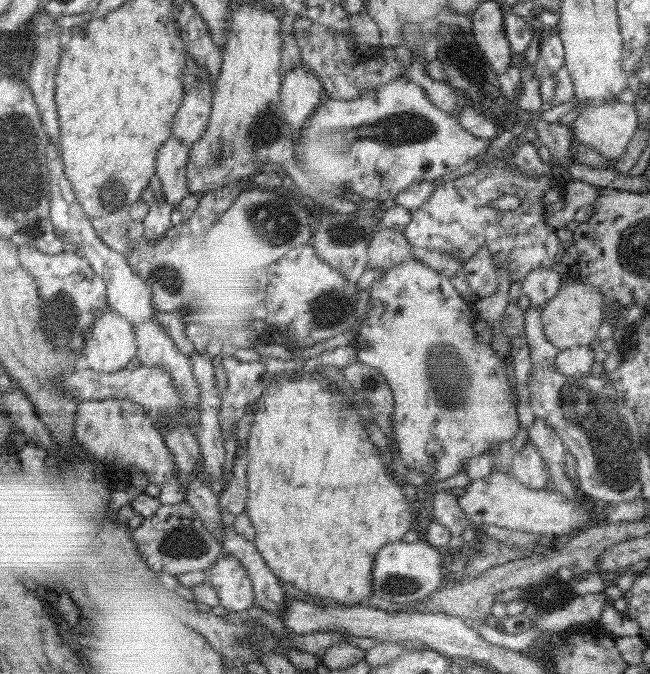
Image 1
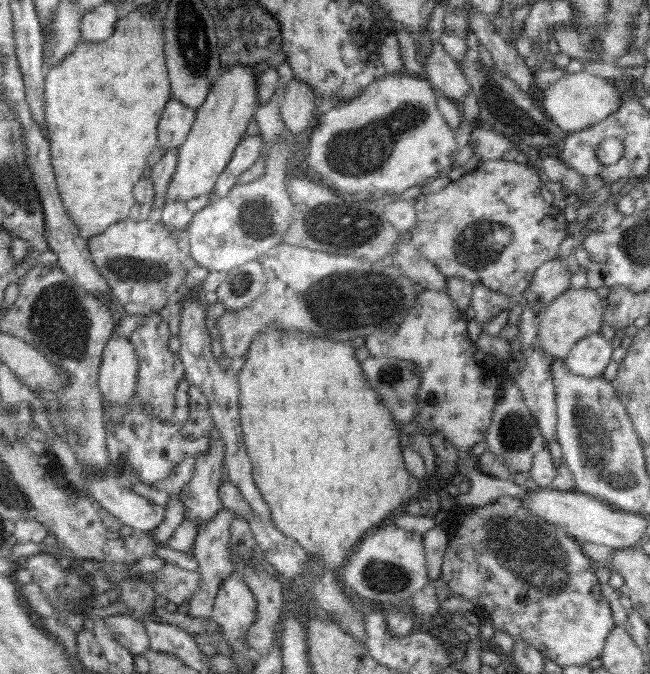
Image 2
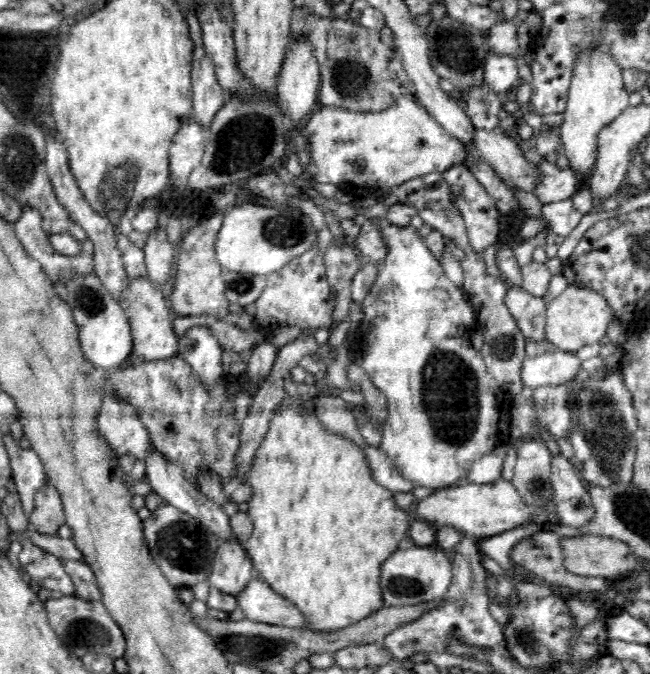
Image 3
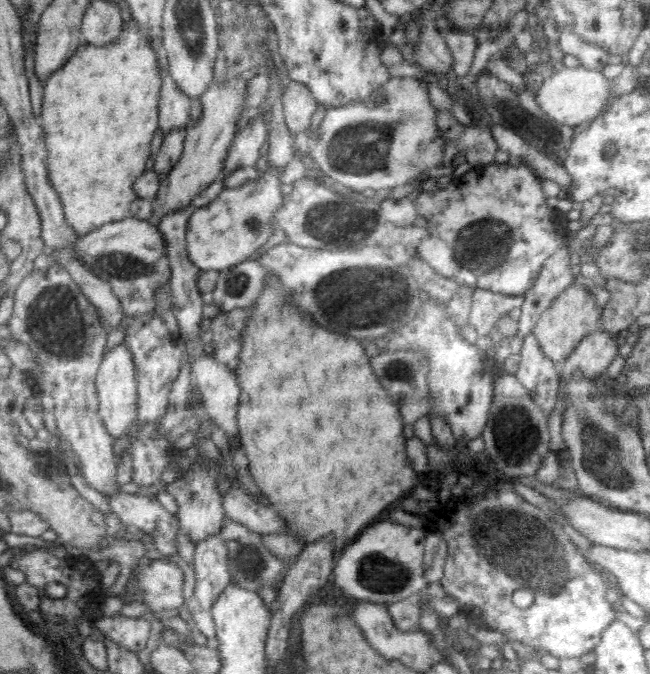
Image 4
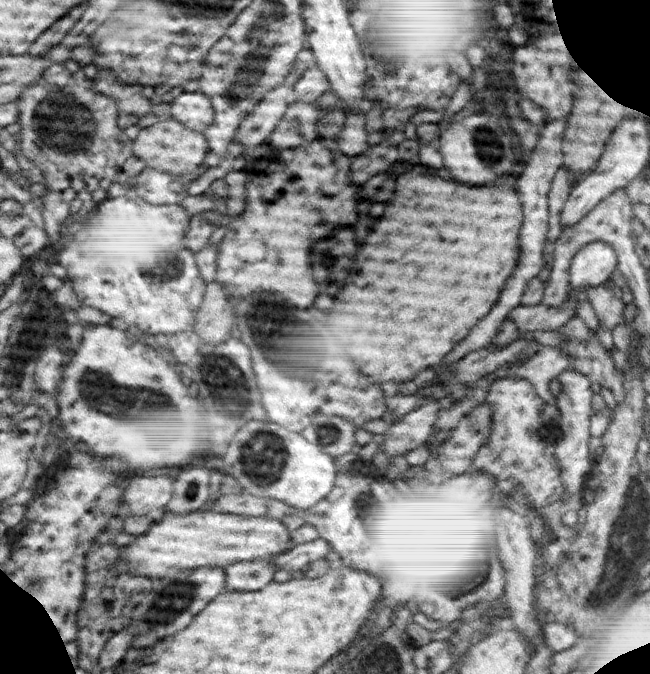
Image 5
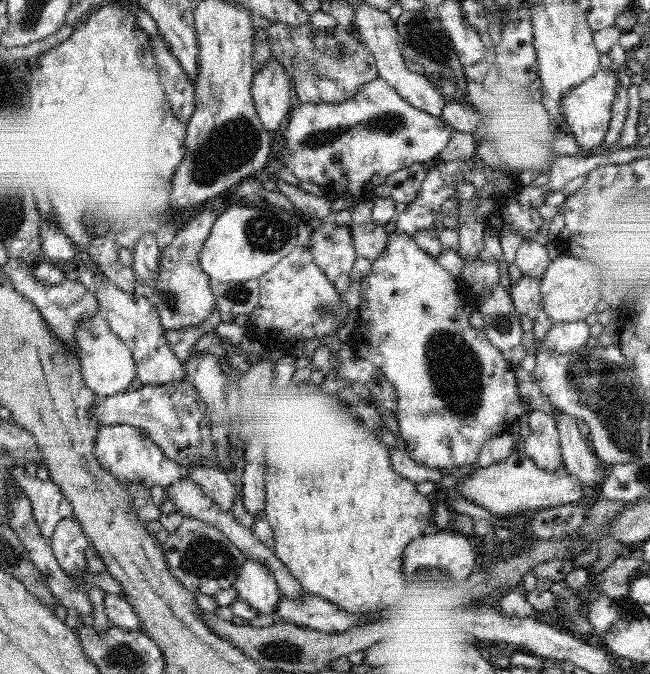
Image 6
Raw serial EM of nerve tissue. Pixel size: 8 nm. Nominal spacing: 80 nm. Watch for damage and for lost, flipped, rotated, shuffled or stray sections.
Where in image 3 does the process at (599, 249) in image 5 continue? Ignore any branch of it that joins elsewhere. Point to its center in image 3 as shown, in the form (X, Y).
(233, 570)

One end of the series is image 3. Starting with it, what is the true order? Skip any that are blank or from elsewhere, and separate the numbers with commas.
3, 6, 1, 5, 2, 4

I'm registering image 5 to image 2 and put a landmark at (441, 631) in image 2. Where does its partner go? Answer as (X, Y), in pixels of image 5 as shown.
(500, 74)

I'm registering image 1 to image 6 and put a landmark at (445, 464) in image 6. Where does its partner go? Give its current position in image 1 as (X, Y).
(430, 477)

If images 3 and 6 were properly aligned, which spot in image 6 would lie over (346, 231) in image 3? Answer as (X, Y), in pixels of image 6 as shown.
(334, 229)

